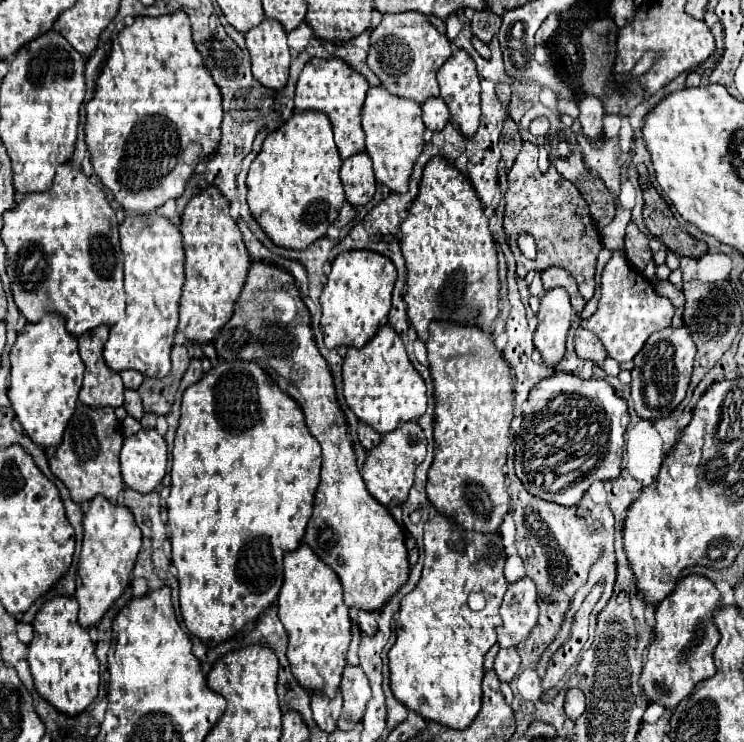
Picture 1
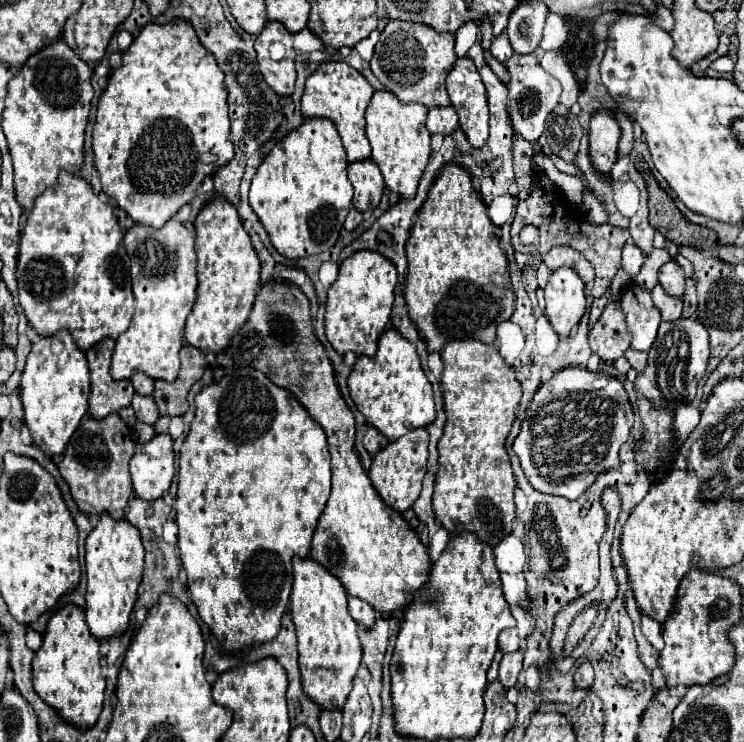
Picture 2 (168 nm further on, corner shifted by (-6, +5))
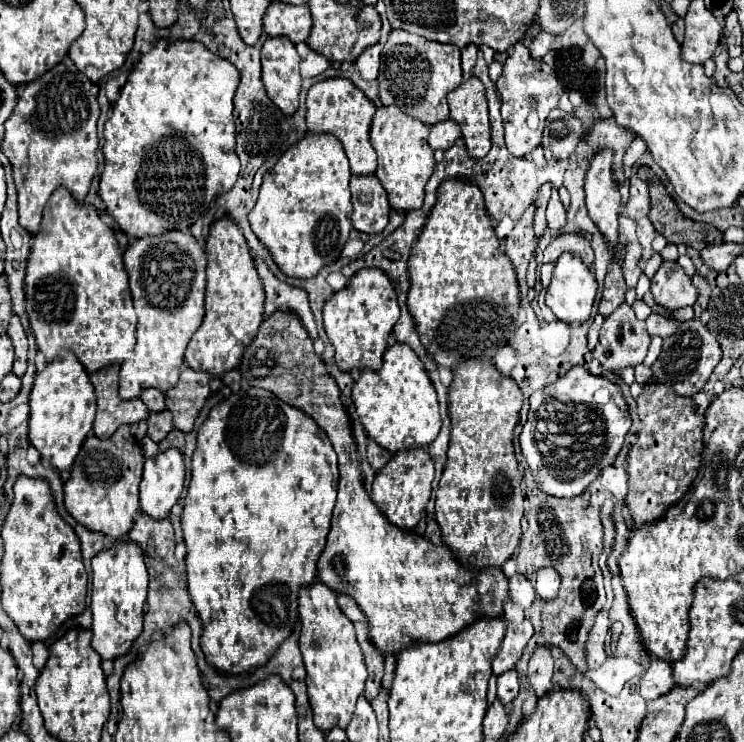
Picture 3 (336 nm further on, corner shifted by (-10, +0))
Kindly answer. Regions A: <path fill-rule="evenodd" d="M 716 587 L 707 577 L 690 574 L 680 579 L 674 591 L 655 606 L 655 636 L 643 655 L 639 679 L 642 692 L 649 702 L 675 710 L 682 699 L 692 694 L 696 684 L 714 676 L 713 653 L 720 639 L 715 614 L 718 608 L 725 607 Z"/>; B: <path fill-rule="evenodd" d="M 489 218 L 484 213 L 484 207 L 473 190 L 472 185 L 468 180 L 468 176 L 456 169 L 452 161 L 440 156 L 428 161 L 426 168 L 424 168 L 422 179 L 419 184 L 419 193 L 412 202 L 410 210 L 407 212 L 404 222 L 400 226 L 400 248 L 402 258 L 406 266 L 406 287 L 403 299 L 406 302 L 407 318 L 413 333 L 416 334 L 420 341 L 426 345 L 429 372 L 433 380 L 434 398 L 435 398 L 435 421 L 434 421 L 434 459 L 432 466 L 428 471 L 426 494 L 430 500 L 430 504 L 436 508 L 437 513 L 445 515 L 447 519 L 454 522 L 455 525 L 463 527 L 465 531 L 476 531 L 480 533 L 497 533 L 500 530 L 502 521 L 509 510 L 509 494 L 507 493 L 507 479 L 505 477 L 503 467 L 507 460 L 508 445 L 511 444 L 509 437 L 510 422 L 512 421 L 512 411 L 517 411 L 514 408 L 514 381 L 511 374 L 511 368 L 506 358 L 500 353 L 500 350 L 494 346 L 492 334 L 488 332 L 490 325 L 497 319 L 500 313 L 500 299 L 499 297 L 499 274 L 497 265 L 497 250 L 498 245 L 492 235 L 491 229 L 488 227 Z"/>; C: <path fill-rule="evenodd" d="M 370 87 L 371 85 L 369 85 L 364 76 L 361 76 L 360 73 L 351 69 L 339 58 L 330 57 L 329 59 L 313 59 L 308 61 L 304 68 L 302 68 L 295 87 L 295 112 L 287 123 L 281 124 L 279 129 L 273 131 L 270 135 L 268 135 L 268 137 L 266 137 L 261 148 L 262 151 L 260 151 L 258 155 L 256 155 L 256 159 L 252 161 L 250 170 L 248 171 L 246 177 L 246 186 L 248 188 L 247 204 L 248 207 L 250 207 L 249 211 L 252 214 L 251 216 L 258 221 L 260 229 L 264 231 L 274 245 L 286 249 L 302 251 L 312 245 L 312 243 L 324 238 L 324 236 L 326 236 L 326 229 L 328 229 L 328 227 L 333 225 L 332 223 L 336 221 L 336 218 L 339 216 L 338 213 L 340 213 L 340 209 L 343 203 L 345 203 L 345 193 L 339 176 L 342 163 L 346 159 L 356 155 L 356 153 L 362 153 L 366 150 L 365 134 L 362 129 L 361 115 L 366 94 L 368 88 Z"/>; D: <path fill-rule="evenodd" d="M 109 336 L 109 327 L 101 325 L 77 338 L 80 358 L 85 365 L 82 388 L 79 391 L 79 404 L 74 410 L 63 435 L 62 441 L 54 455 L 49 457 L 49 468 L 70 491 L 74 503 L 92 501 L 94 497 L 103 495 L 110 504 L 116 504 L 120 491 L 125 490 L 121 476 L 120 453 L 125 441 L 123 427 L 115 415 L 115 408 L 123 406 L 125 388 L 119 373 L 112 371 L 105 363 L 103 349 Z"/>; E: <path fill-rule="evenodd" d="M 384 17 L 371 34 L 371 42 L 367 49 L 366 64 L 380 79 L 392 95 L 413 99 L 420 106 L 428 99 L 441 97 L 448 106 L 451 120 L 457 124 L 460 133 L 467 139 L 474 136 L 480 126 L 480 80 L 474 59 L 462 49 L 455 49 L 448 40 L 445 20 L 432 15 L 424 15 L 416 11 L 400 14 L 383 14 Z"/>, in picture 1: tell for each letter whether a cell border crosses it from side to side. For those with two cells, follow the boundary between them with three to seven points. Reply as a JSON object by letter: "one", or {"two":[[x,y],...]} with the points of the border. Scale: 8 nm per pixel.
{"A":"one","B":{"two":[[487,332],[475,325],[433,321],[428,326],[428,337],[425,343]]},"C":{"two":[[295,110],[319,110],[327,117],[332,128],[335,147],[343,161]]},"D":{"two":[[79,402],[92,408],[105,406],[114,408]]},"E":{"two":[[454,48],[449,57],[436,71],[439,96]]}}

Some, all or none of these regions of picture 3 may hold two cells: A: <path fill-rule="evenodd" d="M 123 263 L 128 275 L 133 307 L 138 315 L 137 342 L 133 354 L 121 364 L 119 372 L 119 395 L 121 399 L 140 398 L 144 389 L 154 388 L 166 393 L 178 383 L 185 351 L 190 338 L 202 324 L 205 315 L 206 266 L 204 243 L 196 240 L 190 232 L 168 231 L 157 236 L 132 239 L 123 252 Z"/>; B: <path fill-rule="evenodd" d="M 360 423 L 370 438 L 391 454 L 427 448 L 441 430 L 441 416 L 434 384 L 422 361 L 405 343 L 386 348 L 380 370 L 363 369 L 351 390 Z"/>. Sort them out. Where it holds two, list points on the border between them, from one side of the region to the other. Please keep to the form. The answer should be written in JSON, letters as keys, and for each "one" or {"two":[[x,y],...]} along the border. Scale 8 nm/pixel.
{"A":"one","B":"one"}

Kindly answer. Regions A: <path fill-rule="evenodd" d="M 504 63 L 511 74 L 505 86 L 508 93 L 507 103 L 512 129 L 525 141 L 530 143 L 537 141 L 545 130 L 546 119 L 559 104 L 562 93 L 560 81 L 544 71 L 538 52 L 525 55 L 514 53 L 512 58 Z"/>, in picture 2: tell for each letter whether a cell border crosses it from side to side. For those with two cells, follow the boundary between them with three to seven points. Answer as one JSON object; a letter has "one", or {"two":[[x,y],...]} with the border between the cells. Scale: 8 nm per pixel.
{"A":"one"}

